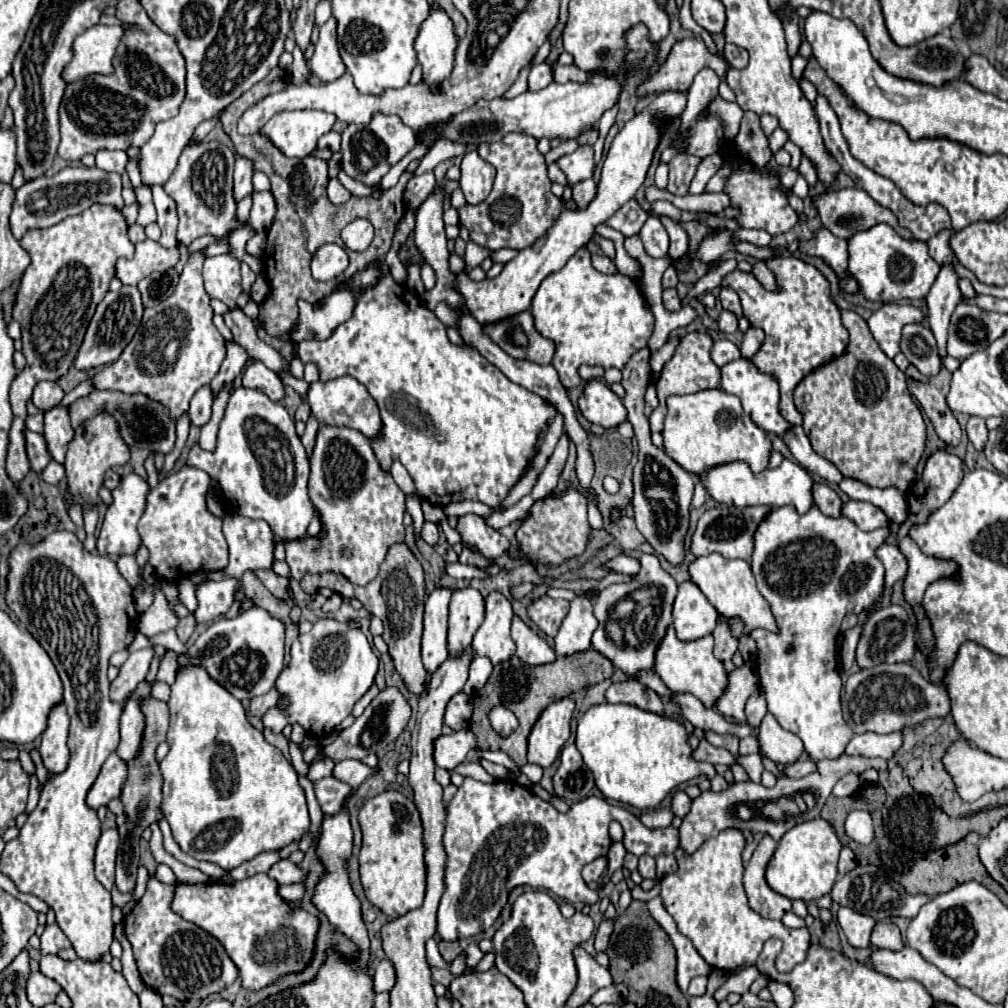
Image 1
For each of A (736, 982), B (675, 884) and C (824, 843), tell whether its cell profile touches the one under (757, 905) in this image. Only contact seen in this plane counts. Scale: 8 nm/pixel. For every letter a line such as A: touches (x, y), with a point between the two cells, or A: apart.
A: apart
B: touches (748, 901)
C: touches (766, 879)

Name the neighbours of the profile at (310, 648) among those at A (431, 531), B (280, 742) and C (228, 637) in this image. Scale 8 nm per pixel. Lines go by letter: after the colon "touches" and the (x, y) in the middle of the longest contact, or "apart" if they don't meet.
A: apart
B: touches (272, 730)
C: touches (277, 678)

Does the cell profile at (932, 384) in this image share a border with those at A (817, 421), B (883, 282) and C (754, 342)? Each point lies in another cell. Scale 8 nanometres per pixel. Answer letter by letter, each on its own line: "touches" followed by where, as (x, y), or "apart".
A: touches (910, 393)
B: apart
C: apart

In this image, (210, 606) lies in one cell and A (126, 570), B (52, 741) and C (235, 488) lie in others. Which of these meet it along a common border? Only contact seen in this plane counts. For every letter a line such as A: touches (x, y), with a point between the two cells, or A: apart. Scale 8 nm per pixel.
A: apart
B: apart
C: apart

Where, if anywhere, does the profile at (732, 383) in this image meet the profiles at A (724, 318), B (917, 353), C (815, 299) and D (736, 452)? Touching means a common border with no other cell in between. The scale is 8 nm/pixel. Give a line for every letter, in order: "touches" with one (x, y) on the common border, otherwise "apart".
A: apart
B: apart
C: touches (778, 390)
D: touches (743, 408)

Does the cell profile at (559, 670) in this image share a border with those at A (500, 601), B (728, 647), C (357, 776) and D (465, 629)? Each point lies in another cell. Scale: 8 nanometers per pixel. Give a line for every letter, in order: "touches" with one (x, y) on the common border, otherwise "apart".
A: touches (505, 660)
B: apart
C: apart
D: apart

